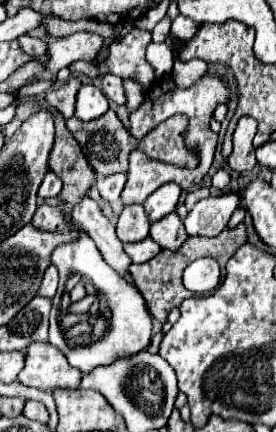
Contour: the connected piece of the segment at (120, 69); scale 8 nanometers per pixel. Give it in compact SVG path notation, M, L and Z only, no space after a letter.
M133 27L121 41L109 43L103 65L121 79L133 79L143 89L149 89L155 81L153 69L145 61L145 49L151 43L151 33Z

